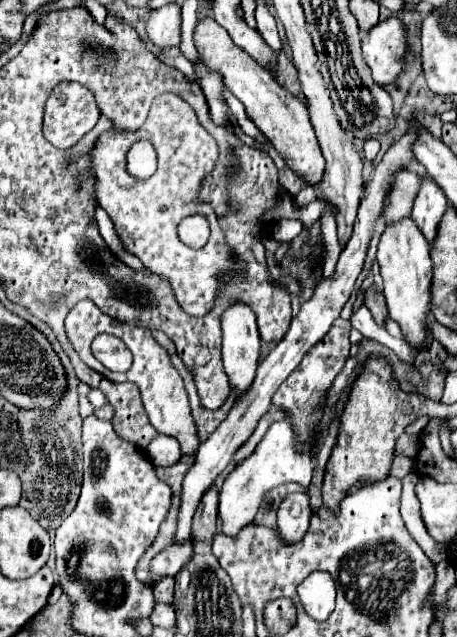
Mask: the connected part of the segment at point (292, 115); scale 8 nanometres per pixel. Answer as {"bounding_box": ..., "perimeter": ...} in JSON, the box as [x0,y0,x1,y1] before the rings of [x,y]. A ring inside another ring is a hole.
{"bounding_box":[193,16,325,184],"perimeter":[[[199,16],[193,40],[201,62],[207,66],[209,72],[217,72],[223,78],[223,86],[243,102],[249,120],[253,120],[257,130],[267,136],[277,154],[285,160],[287,168],[297,174],[305,184],[319,184],[323,180],[325,158],[319,150],[313,126],[309,124],[305,104],[297,96],[293,96],[285,86],[281,86],[273,72],[261,68],[261,64],[253,64],[253,60],[249,60],[249,56],[245,56],[245,52],[241,52],[241,48],[237,48],[233,40],[229,40],[229,34],[211,16]]]}

